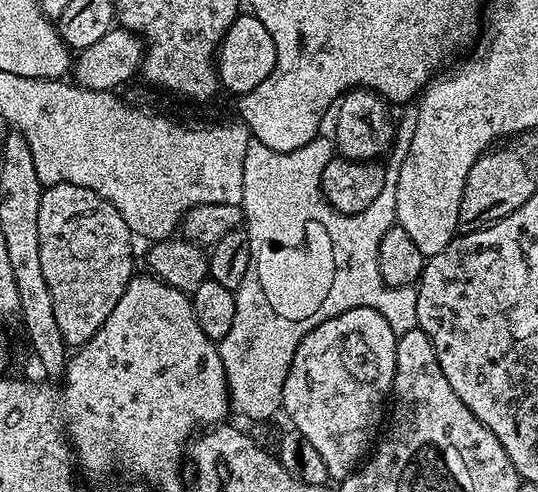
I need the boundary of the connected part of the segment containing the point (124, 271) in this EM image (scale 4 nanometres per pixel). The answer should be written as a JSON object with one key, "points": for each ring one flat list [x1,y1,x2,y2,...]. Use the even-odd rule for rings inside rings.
{"points":[[74,183,44,189,42,203,38,203,38,252,65,345,85,345,106,323,114,303,122,299,122,291,134,276,132,241,134,234,126,227,126,219,102,195]]}

